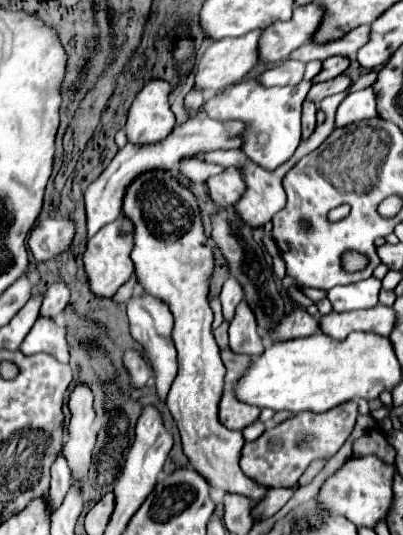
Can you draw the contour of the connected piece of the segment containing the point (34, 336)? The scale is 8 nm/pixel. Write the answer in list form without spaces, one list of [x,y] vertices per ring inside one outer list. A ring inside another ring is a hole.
[[[39,318],[35,322],[35,326],[31,328],[31,332],[25,336],[25,340],[21,344],[21,352],[25,356],[45,352],[45,354],[55,356],[63,364],[67,364],[69,362],[69,346],[65,340],[65,330],[49,318]]]

